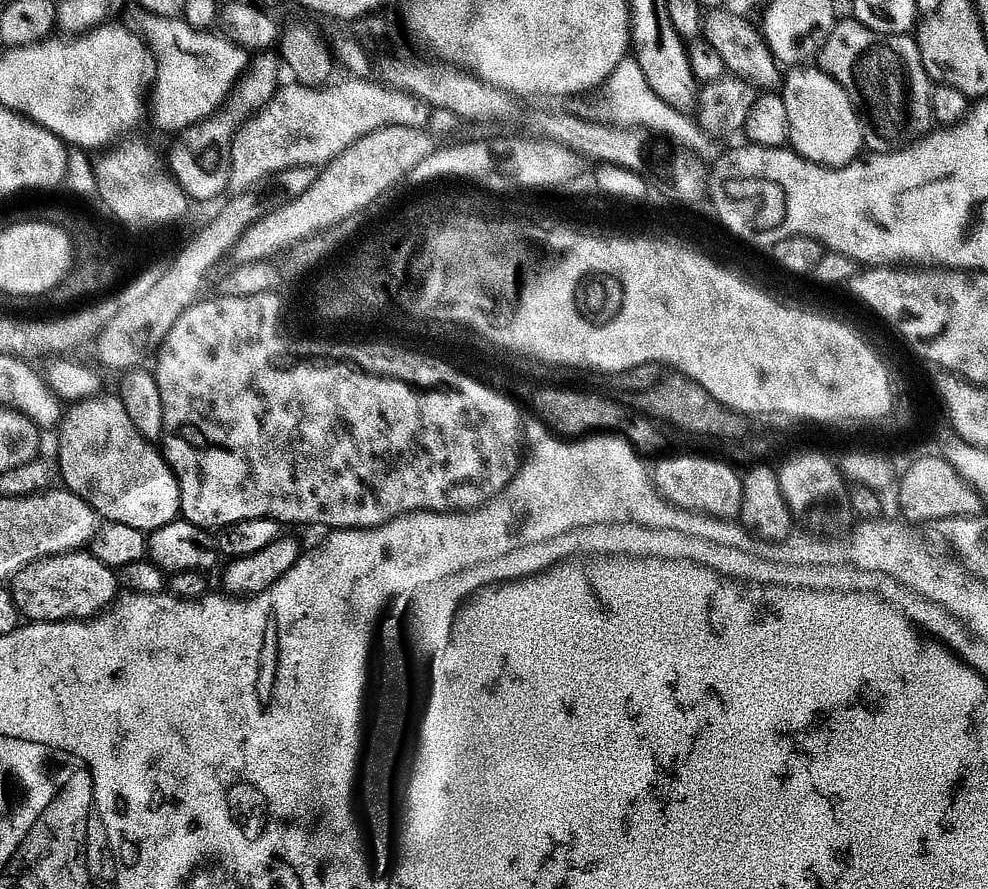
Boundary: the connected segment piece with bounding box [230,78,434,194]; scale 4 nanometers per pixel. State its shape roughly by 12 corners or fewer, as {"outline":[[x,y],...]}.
{"outline":[[372,78],[281,87],[233,138],[231,191],[323,169],[433,109]]}

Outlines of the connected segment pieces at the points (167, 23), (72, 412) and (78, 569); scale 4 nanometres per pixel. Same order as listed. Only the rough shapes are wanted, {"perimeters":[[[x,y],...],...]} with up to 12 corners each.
{"perimeters":[[[145,15],[150,116],[180,134],[224,106],[250,56],[183,18]],[[119,395],[69,407],[59,479],[109,524],[181,519],[180,483]],[[91,551],[35,560],[14,577],[28,622],[90,620],[118,576]]]}

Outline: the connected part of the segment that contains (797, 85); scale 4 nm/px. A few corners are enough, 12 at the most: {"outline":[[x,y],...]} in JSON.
{"outline":[[816,66],[782,80],[788,138],[811,164],[861,159],[848,89]]}

